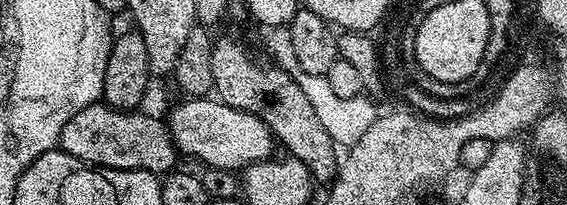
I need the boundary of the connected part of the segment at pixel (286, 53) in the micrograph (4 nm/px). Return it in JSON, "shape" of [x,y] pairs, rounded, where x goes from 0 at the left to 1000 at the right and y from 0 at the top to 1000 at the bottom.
{"shape":[[[481,132],[471,171],[473,239],[483,268],[480,278],[487,317],[511,356],[519,395],[526,395],[526,434],[533,434],[533,454],[547,493],[554,556],[568,590],[568,615],[573,620],[575,649],[582,649],[586,683],[601,722],[612,727],[631,688],[631,668],[642,663],[646,629],[653,629],[653,610],[660,610],[660,590],[667,576],[667,537],[663,541],[661,512],[649,488],[654,478],[647,459],[601,473],[587,454],[577,366],[540,356],[540,337],[526,317],[526,278],[519,278],[519,220],[511,220],[511,161],[506,132]]]}

